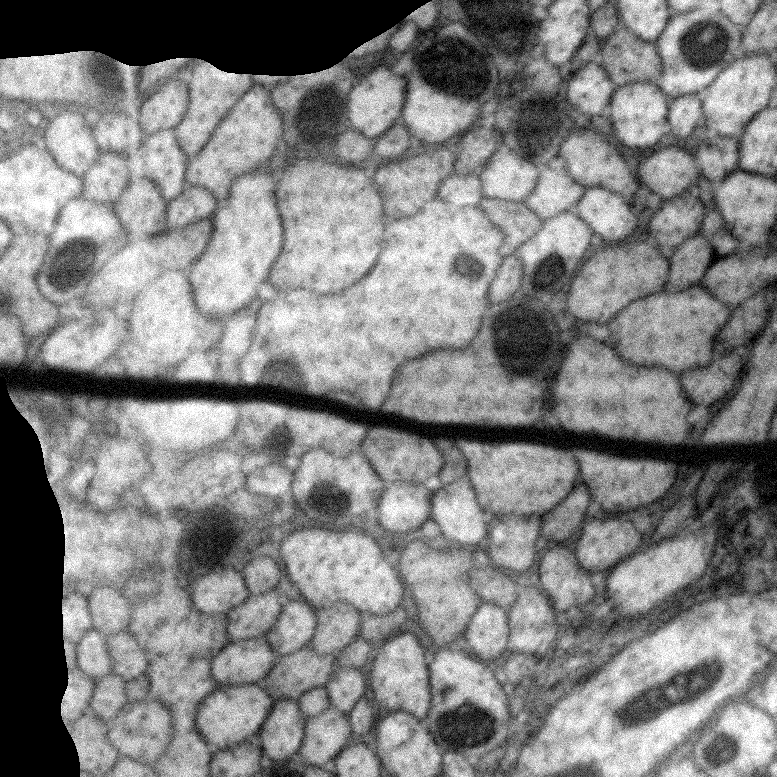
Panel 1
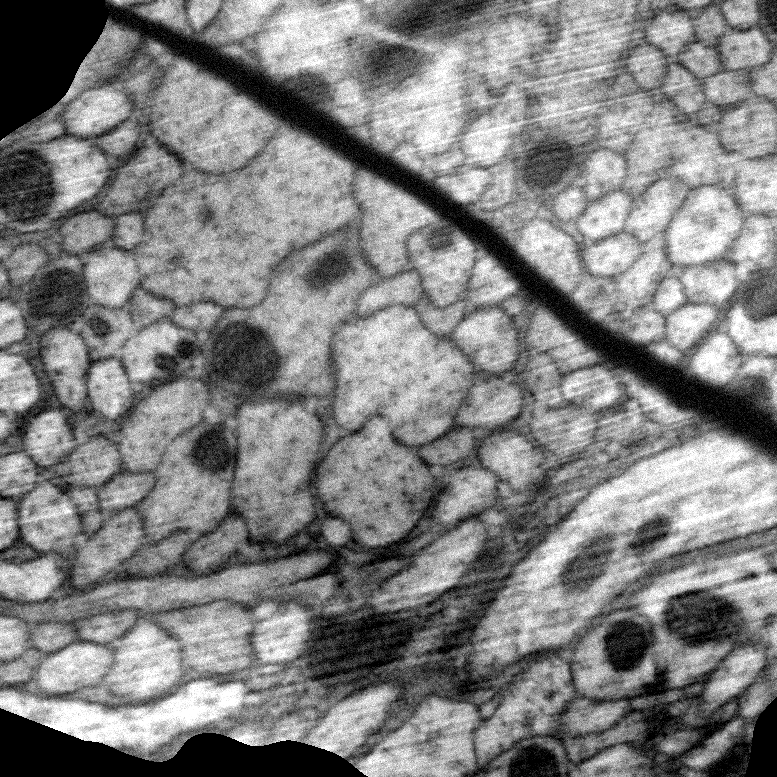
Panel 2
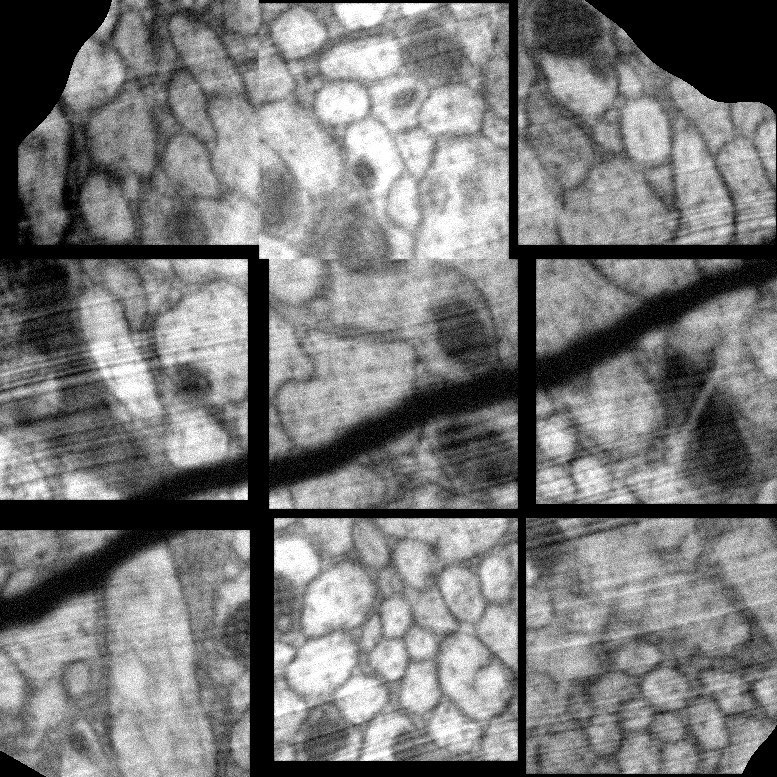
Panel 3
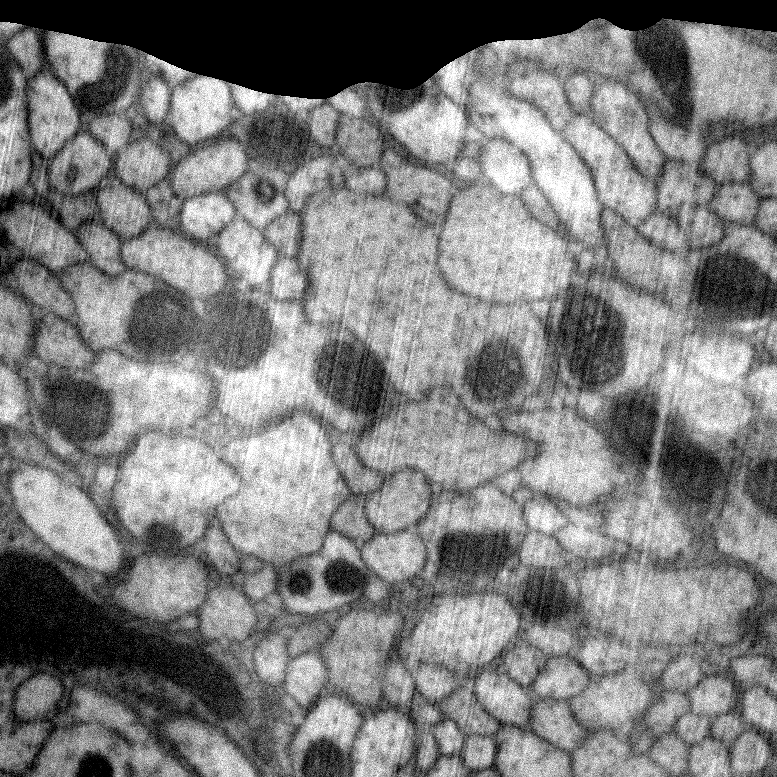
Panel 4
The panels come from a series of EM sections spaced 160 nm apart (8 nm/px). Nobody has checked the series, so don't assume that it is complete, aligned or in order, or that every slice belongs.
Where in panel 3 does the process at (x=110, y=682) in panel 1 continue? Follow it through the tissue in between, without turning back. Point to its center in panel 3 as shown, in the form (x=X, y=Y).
(x=605, y=734)

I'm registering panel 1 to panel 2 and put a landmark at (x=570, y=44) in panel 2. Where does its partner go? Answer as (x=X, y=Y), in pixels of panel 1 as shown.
(x=117, y=529)

